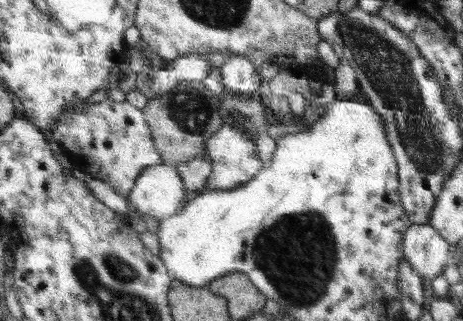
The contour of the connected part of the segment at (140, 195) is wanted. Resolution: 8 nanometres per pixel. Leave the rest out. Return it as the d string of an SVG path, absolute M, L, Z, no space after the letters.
M161 163L142 171L128 197L136 213L161 219L181 211L189 192L176 166Z

